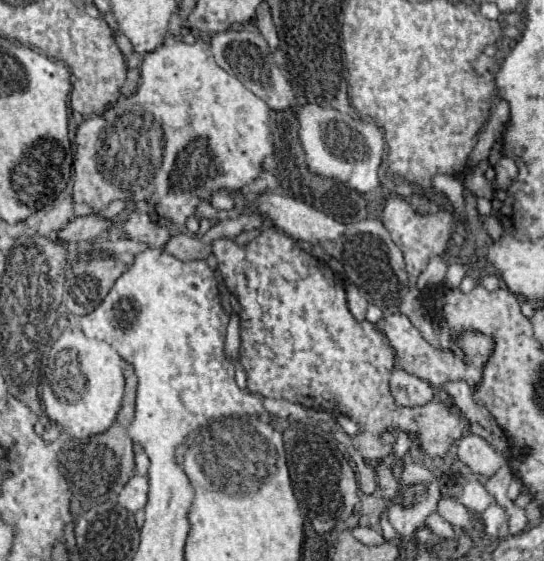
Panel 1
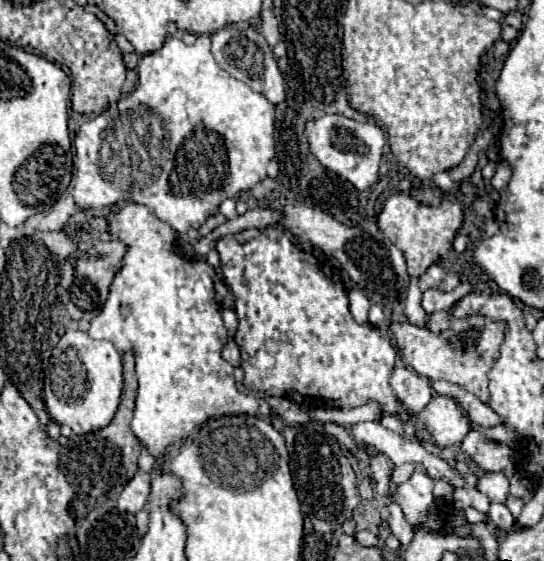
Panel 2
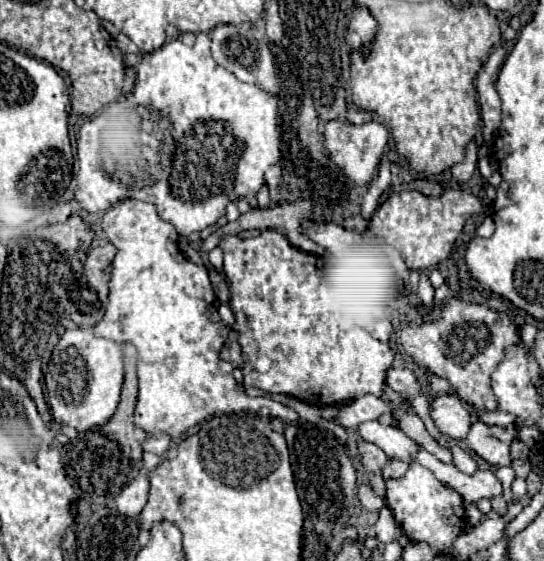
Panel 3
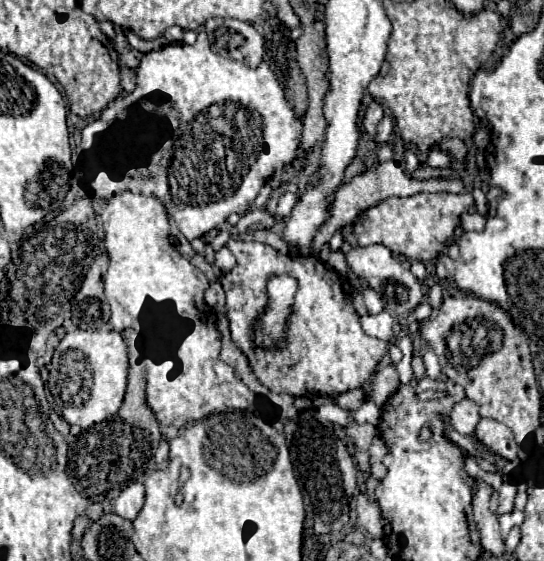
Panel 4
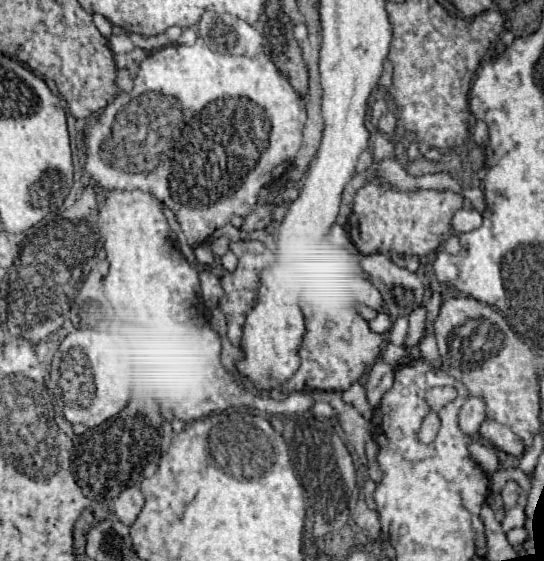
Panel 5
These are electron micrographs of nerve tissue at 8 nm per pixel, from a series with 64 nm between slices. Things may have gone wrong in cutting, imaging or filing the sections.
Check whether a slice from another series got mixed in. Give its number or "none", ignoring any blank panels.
none

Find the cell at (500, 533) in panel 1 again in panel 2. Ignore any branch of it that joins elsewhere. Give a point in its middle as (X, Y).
(501, 518)

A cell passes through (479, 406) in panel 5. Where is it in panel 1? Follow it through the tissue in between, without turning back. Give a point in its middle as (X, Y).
(299, 342)

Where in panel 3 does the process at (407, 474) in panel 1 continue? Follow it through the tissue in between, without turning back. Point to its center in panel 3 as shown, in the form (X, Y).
(395, 468)

